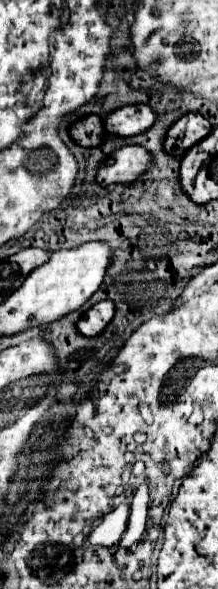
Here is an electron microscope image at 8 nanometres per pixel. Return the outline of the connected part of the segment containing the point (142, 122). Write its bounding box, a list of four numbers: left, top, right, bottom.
[103,103,155,137]

